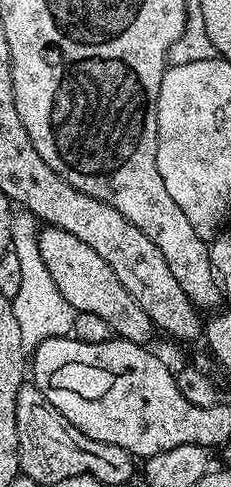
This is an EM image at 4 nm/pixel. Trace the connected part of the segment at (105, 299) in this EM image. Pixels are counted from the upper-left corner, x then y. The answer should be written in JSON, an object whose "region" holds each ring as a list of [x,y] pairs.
{"region":[[[44,225],[38,231],[37,241],[39,255],[49,276],[53,276],[53,282],[57,284],[61,296],[69,300],[76,312],[93,312],[102,316],[108,322],[112,335],[127,342],[135,342],[138,346],[150,343],[150,338],[157,334],[157,327],[151,322],[145,308],[141,308],[141,304],[137,304],[137,300],[125,290],[125,284],[121,284],[117,272],[97,252],[93,252],[89,244],[77,240],[77,236],[61,228],[49,225]]]}

